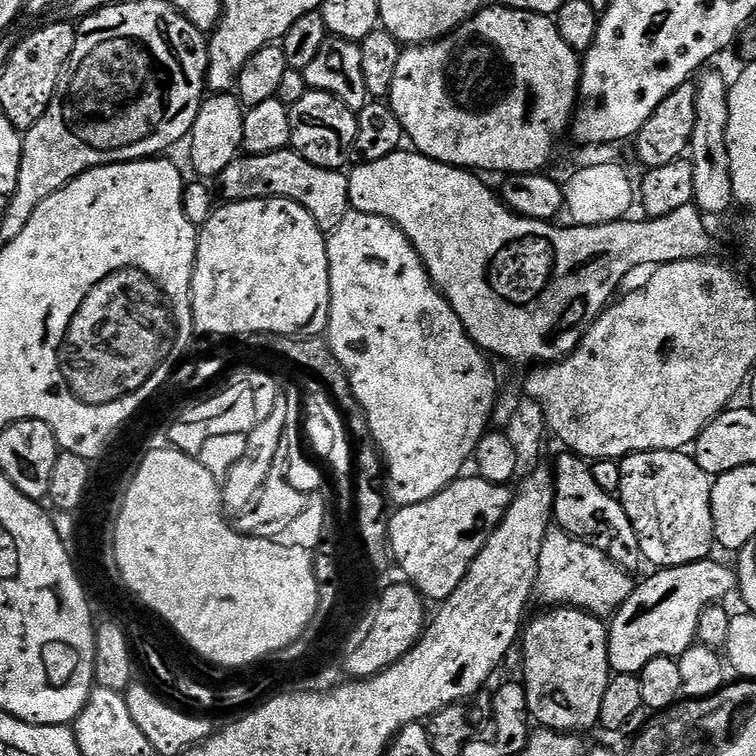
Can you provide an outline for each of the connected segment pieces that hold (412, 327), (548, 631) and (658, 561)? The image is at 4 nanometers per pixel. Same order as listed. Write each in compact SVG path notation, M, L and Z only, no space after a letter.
M349 210L346 218L327 237L328 241L328 265L330 266L330 310L328 311L328 327L326 339L328 348L338 358L342 370L346 370L348 381L352 387L354 398L362 406L362 410L368 416L368 425L372 440L382 457L383 467L386 469L386 496L393 505L405 508L418 502L426 502L434 498L446 486L450 486L455 480L461 479L464 467L469 467L470 461L475 457L478 442L489 431L490 421L494 416L496 401L496 376L488 365L489 357L475 342L469 338L468 332L462 326L458 314L448 305L448 299L440 293L440 289L432 283L428 268L422 262L422 258L414 250L412 243L406 238L406 234L394 222L390 222L384 216L375 216Z
M552 606L541 616L527 621L522 628L524 644L524 677L522 683L527 690L528 714L537 720L540 728L551 728L553 732L584 734L587 728L596 728L600 723L602 697L606 694L608 681L614 673L608 653L608 624L601 617L592 616L580 608Z
M687 451L678 452L636 452L619 461L620 505L626 510L634 530L638 534L640 555L657 569L673 568L683 564L693 564L699 560L707 560L713 555L712 548L716 544L714 534L714 514L712 513L713 477L698 466L698 462Z

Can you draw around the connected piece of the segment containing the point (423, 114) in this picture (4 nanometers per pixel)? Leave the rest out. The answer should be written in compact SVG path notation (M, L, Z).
M485 6L475 12L464 24L443 36L440 40L431 40L429 44L414 44L405 47L398 58L398 67L394 70L394 82L386 97L392 105L394 114L398 114L398 122L402 122L405 137L412 140L411 147L443 164L453 164L455 168L467 168L477 173L508 172L504 174L523 174L525 172L544 172L552 160L552 151L560 140L560 135L569 131L573 115L580 99L581 57L566 44L562 34L556 28L556 21L551 16L540 16L537 12L523 12L517 8Z

